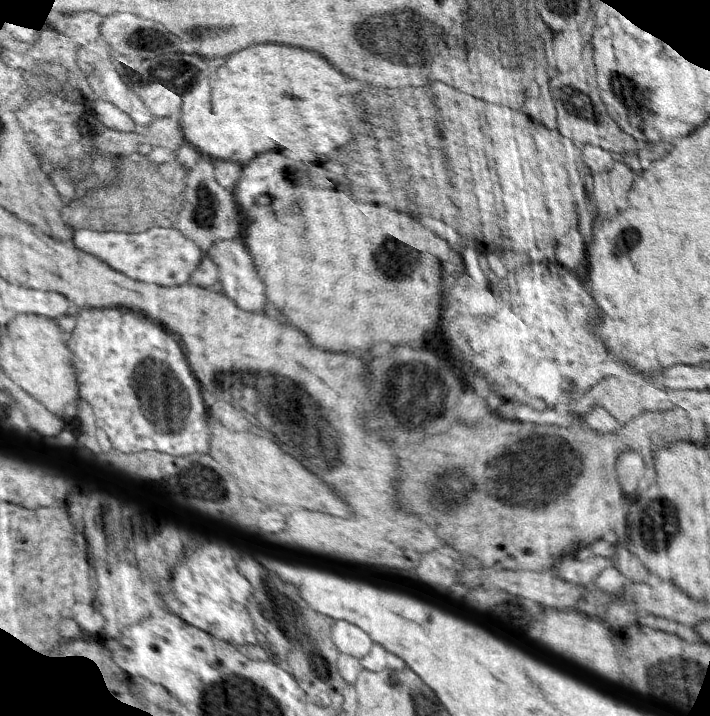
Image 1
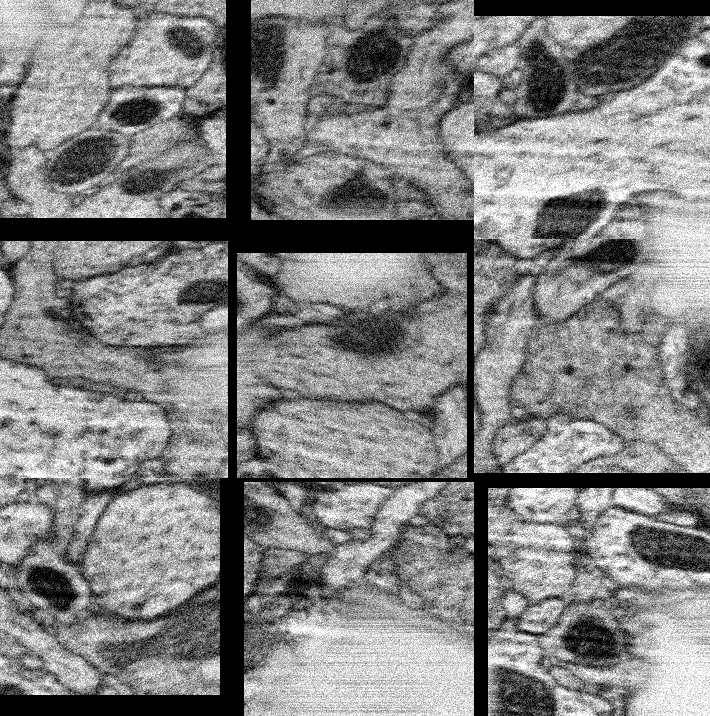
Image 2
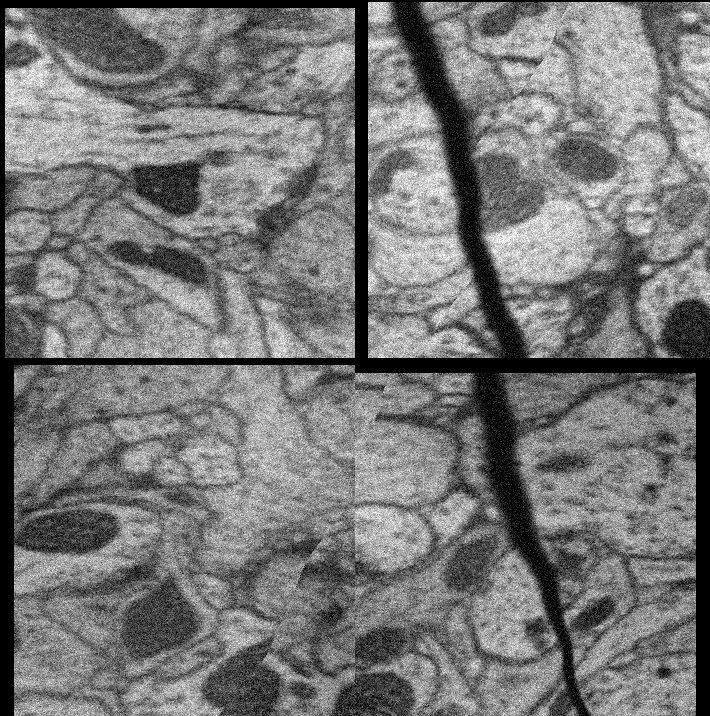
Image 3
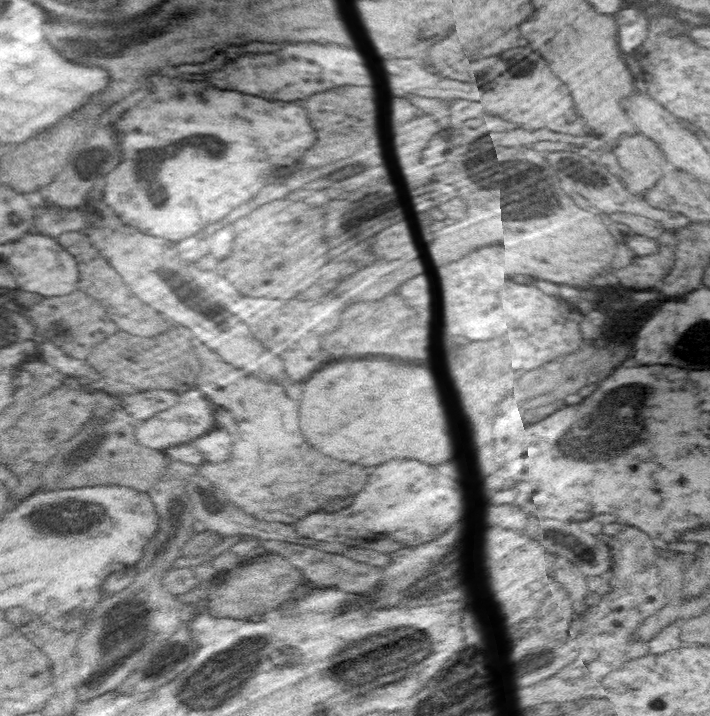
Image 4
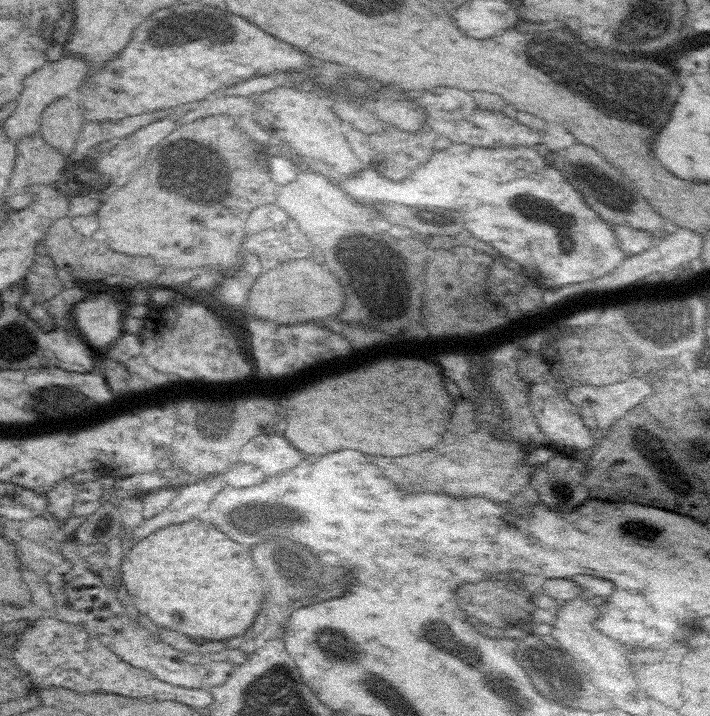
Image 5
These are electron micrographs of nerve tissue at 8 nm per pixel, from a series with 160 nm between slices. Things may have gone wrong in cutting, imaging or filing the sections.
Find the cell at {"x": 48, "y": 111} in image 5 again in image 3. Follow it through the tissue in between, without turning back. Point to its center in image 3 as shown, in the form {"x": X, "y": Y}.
{"x": 646, "y": 153}

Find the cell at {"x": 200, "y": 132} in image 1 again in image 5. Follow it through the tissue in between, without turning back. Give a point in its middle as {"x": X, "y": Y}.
{"x": 190, "y": 579}

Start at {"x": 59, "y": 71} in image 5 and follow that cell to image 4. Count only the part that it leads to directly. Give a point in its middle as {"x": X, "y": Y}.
{"x": 680, "y": 148}

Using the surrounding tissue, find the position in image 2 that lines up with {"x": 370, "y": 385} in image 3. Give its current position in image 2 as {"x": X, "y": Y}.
{"x": 355, "y": 401}

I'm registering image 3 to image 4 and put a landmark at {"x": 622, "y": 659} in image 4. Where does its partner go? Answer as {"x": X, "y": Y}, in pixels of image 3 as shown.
{"x": 589, "y": 668}

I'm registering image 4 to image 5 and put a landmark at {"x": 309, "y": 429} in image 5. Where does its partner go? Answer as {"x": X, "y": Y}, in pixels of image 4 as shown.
{"x": 430, "y": 437}

